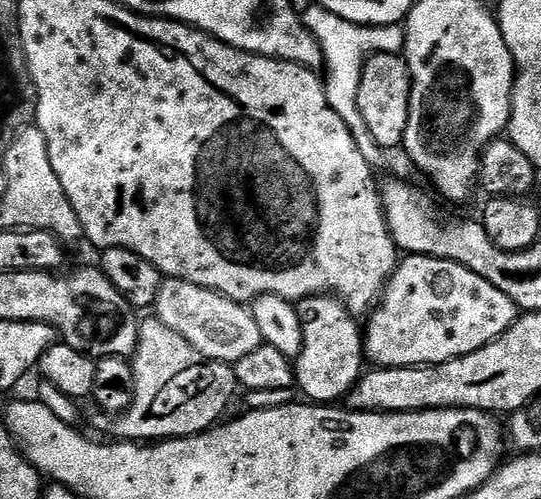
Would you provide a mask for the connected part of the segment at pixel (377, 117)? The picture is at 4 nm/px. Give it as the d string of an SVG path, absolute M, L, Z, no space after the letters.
M379 53L366 60L359 82L358 109L380 148L396 150L404 142L412 86L413 81L409 78L409 68L404 56Z

